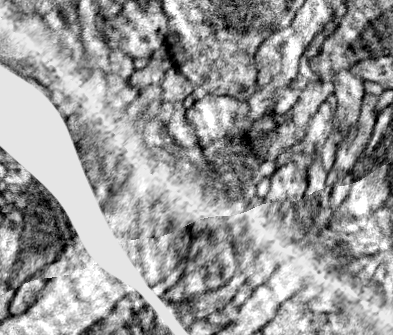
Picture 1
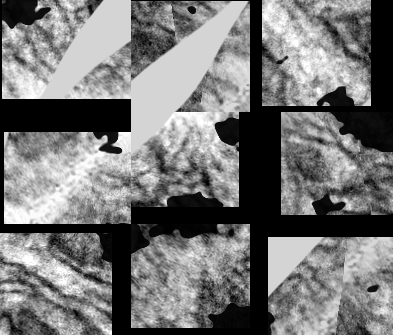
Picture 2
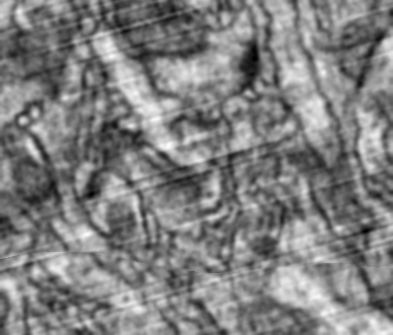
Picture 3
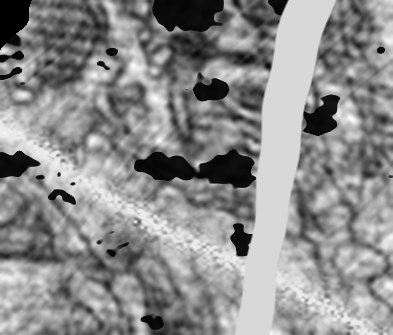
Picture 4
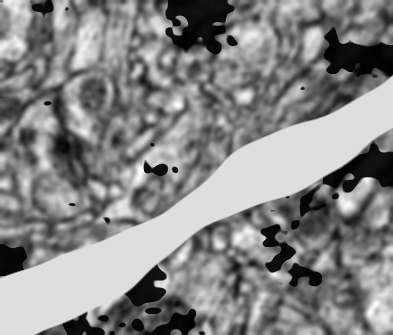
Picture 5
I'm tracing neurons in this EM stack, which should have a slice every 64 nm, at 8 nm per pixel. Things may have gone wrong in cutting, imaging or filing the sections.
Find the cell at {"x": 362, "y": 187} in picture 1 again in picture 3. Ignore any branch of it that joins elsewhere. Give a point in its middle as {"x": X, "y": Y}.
{"x": 83, "y": 243}

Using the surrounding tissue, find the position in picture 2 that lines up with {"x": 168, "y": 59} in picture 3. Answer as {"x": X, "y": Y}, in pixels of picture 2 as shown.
{"x": 196, "y": 321}

